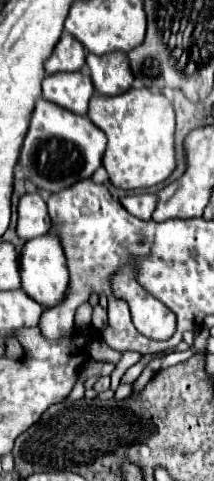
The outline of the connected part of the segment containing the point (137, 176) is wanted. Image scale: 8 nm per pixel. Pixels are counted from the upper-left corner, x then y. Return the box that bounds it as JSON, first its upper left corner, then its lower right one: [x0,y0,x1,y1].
[88,87,174,191]

